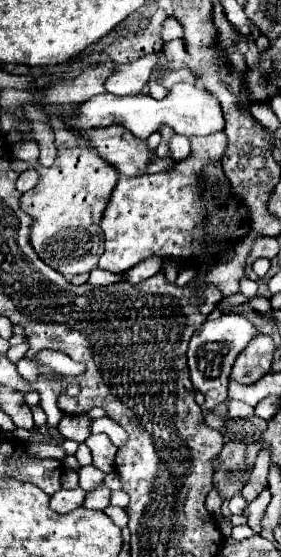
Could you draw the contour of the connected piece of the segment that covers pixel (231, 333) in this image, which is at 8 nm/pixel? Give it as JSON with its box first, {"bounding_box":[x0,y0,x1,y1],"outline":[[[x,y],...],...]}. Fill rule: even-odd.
{"bounding_box":[188,313,258,411],"outline":[[[230,313],[222,315],[216,321],[204,321],[198,331],[192,335],[190,345],[188,345],[188,369],[190,369],[190,379],[194,387],[206,397],[204,401],[204,411],[212,411],[216,405],[220,405],[228,397],[228,381],[230,381],[230,371],[234,365],[234,359],[238,353],[248,345],[252,337],[258,335],[258,329],[246,315]]]}

